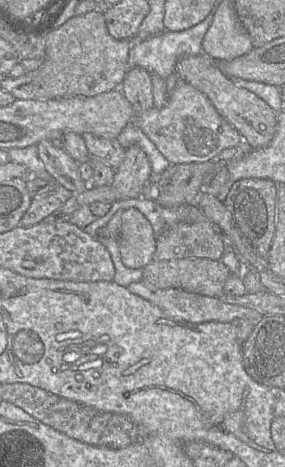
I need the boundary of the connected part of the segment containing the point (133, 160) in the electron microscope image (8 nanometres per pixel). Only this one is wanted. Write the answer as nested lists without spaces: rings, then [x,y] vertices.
[[[136,145],[126,148],[124,159],[115,170],[111,184],[116,192],[116,200],[144,196],[151,180],[151,165],[146,153]]]

